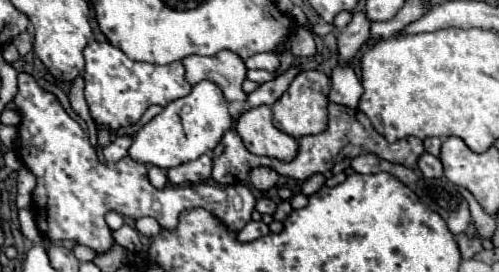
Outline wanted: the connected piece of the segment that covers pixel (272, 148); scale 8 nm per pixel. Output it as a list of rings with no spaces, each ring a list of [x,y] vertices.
[[[260,105],[242,113],[236,123],[236,131],[246,149],[254,155],[276,157],[282,161],[290,161],[296,155],[298,141],[274,127],[268,105]]]

